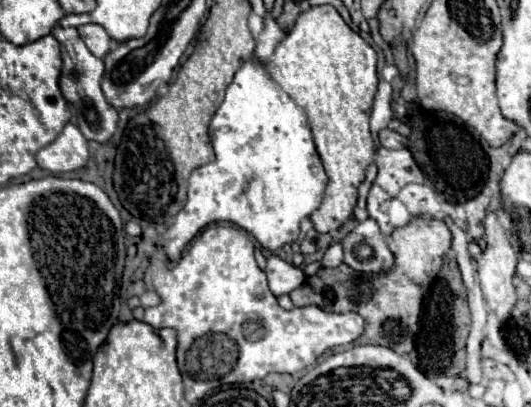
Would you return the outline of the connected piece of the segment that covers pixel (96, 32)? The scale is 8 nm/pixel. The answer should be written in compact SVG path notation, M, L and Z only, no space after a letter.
M85 24L85 26L79 26L77 30L79 30L83 42L87 44L87 48L89 48L97 58L103 58L103 56L109 52L109 48L111 48L111 38L109 38L109 34L107 34L101 26L97 26L97 24Z

